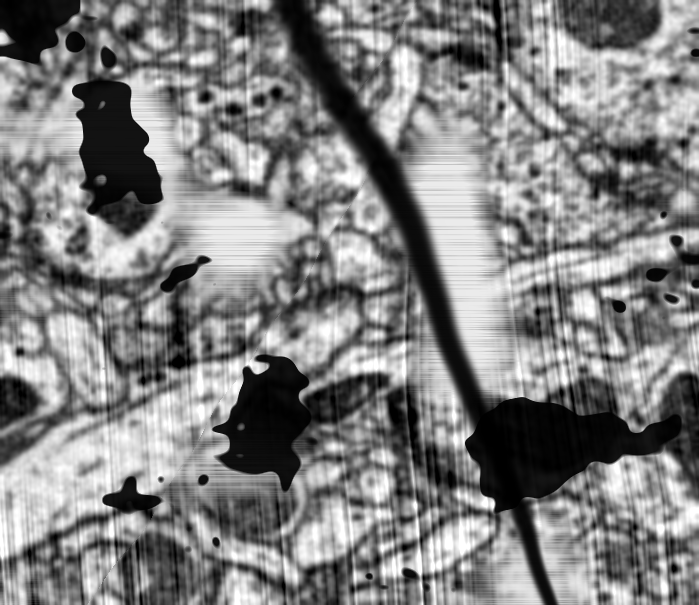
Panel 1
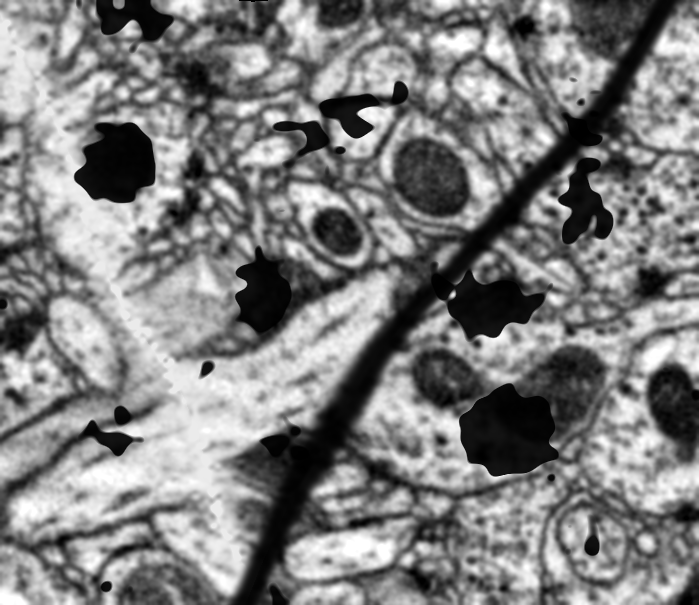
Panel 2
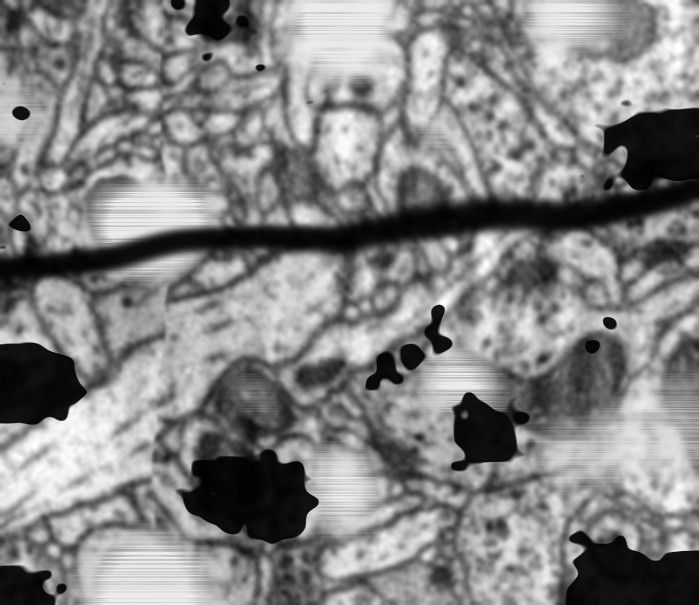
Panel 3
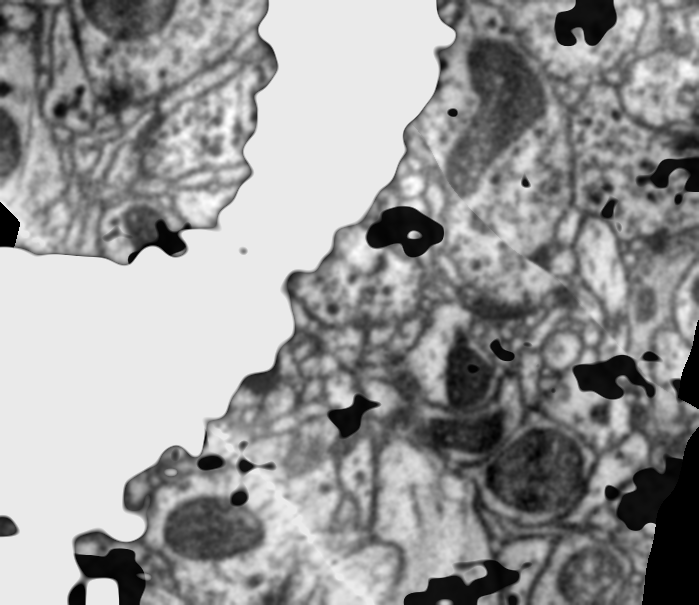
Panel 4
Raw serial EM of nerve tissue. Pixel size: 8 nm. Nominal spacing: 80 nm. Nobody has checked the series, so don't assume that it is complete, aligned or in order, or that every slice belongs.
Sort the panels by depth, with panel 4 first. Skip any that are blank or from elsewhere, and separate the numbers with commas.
4, 1, 3, 2

